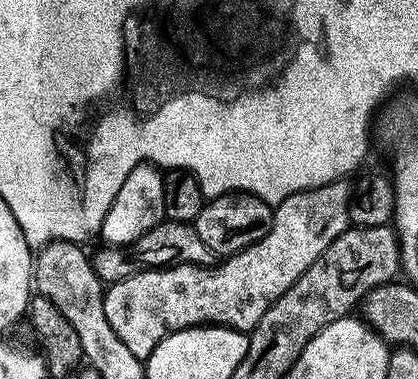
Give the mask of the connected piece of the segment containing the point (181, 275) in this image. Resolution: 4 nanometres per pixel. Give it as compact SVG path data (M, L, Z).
M340 179L331 182L329 185L322 185L316 189L311 189L307 193L294 193L284 199L280 205L274 206L273 216L271 218L271 230L265 235L265 239L261 239L257 243L253 243L247 249L242 249L239 253L230 254L226 259L220 260L213 265L169 265L165 269L142 269L140 273L129 275L120 281L110 282L106 286L103 294L103 306L105 307L105 319L109 319L109 327L113 327L113 331L117 331L117 335L121 339L121 343L125 343L125 347L134 349L135 354L140 359L146 359L151 353L153 347L157 347L157 343L162 337L169 333L175 333L179 329L191 329L195 325L224 325L230 329L242 329L250 331L255 328L255 324L261 319L261 315L265 315L265 311L272 303L277 300L289 287L293 287L293 283L316 259L328 249L334 241L341 236L349 227L347 220L347 202L350 198L352 186L346 185L346 180Z

